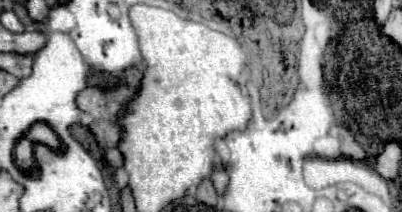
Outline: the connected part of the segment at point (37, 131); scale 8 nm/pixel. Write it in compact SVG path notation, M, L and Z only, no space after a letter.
M36 123L28 129L28 133L22 137L22 141L26 143L42 143L42 145L50 145L50 149L54 151L60 151L62 149L62 143L58 139L58 135L46 125L46 123Z

